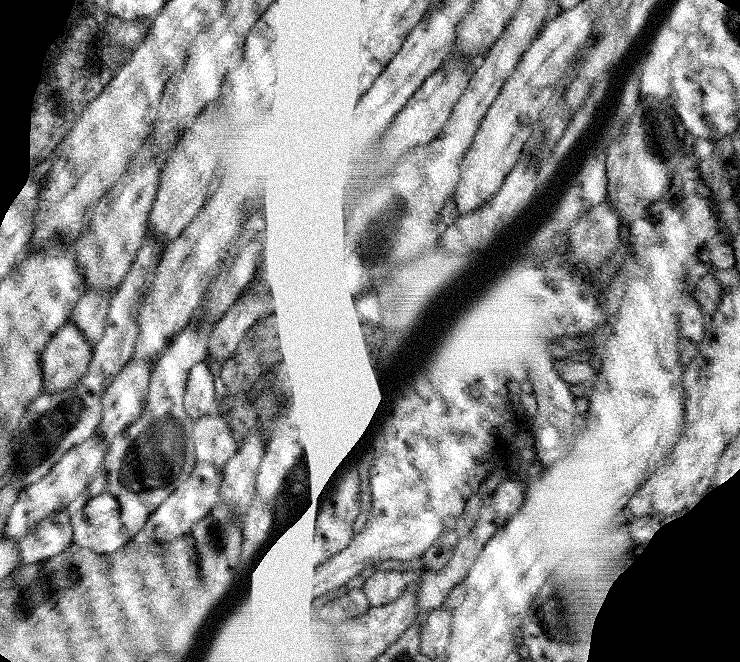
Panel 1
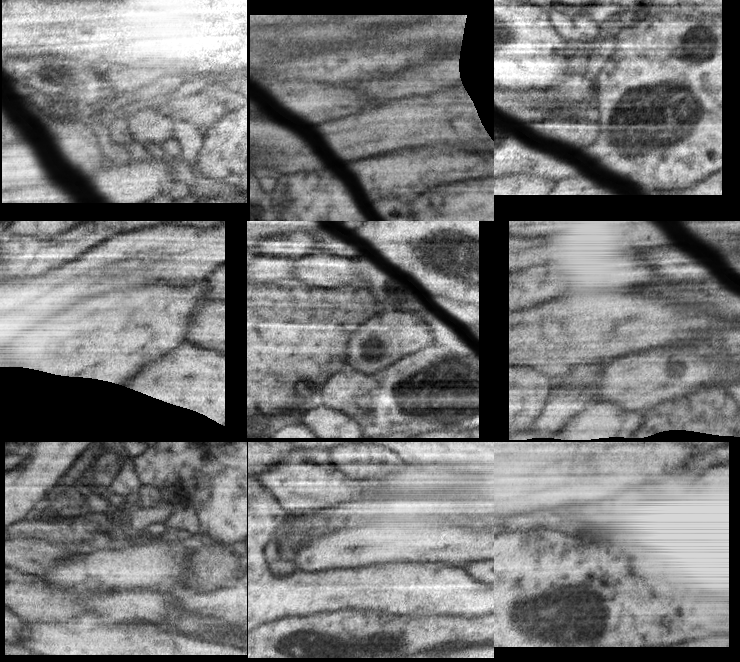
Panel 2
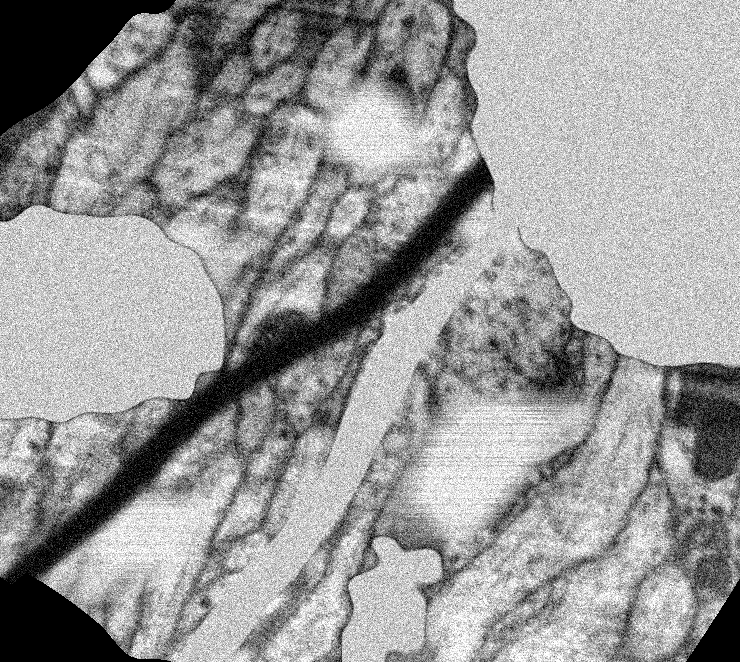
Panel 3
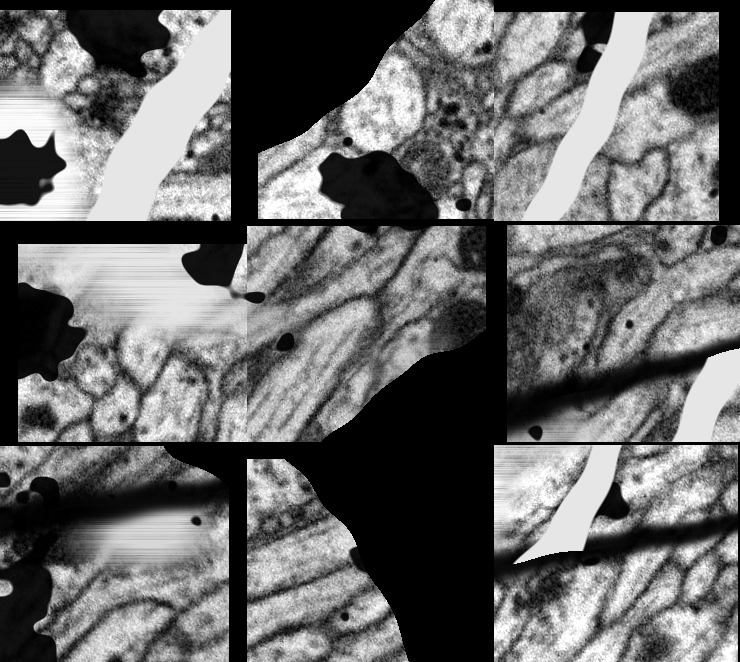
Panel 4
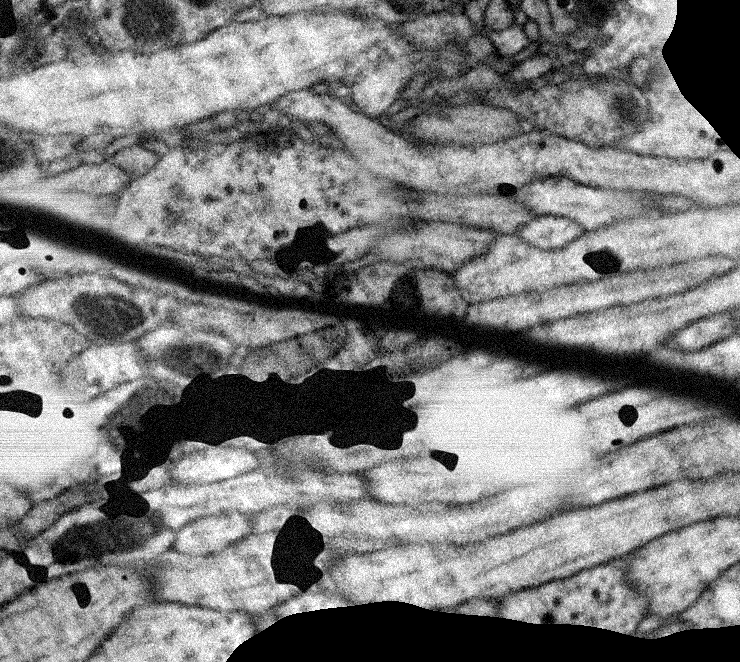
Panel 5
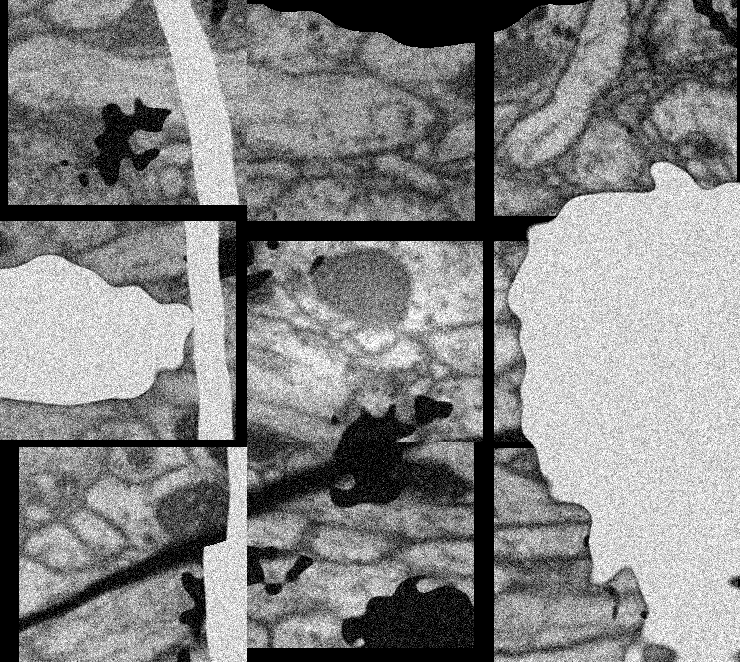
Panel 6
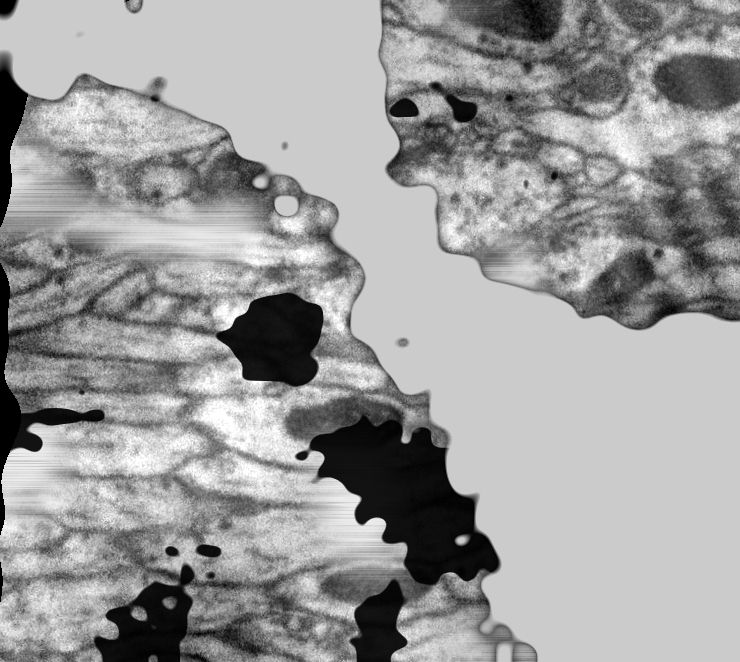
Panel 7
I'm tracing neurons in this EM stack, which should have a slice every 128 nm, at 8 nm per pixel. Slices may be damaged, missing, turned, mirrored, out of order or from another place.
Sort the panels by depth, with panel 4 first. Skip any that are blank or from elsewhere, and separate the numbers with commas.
4, 6, 2, 5, 1, 3, 7

